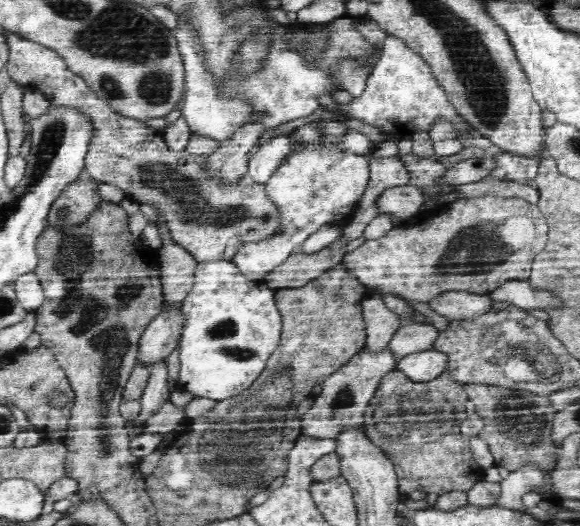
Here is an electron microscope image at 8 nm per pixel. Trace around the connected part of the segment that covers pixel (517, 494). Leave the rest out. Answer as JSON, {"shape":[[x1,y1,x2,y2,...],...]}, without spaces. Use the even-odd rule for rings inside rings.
{"shape":[[526,464,511,471,509,477,501,481,501,493,496,506,505,509,522,510,526,508,522,503,523,495,531,493,532,487,542,487,546,476,538,464]]}

